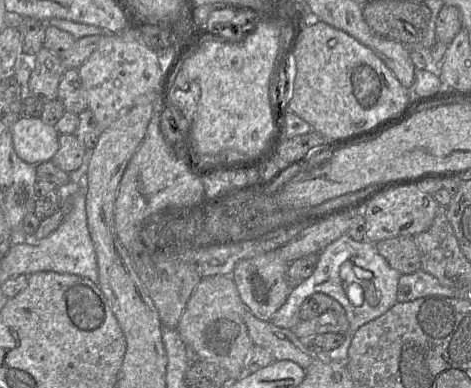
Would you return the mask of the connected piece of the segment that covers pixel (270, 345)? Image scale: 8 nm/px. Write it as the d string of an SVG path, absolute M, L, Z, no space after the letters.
M249 311L244 314L244 323L254 345L268 350L274 360L293 361L303 369L316 360L316 354L292 330L261 321Z

